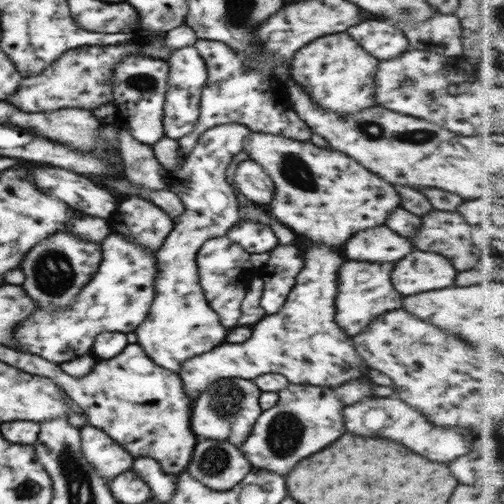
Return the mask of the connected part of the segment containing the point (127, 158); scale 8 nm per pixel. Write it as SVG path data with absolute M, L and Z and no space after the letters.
M115 122L119 134L119 150L123 159L123 174L132 184L148 190L170 190L172 177L155 157L152 145L138 142Z

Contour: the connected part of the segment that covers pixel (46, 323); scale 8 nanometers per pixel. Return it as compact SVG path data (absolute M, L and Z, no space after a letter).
M115 233L101 242L102 262L91 281L84 285L73 298L71 305L65 309L53 310L52 313L45 308L38 307L31 317L28 317L20 330L16 330L16 341L13 349L18 352L30 353L40 356L53 363L63 363L73 358L91 352L94 340L104 332L130 333L146 317L155 297L155 276L160 274L158 258L155 252L146 250L143 246L136 246L130 238L118 236Z

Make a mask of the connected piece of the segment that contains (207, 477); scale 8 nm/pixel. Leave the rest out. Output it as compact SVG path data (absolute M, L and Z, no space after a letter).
M198 439L186 470L216 491L234 488L252 469L239 447L224 440Z

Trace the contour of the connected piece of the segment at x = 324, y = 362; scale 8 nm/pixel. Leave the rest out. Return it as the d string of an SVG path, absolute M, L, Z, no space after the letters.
M308 242L302 246L304 267L296 277L296 284L292 287L285 303L278 314L270 314L258 321L258 324L252 325L251 338L244 343L226 344L213 348L212 350L185 360L179 370L184 390L189 396L191 402L194 402L200 393L214 381L223 378L238 377L246 380L253 380L263 374L278 373L285 376L288 382L292 384L308 384L312 386L336 387L342 382L356 379L356 376L364 376L368 372L366 362L360 360L360 356L355 346L352 346L352 340L348 334L338 328L334 320L334 298L336 298L336 272L340 264L344 262L344 256L340 256L338 250L332 246L324 246L321 242Z

